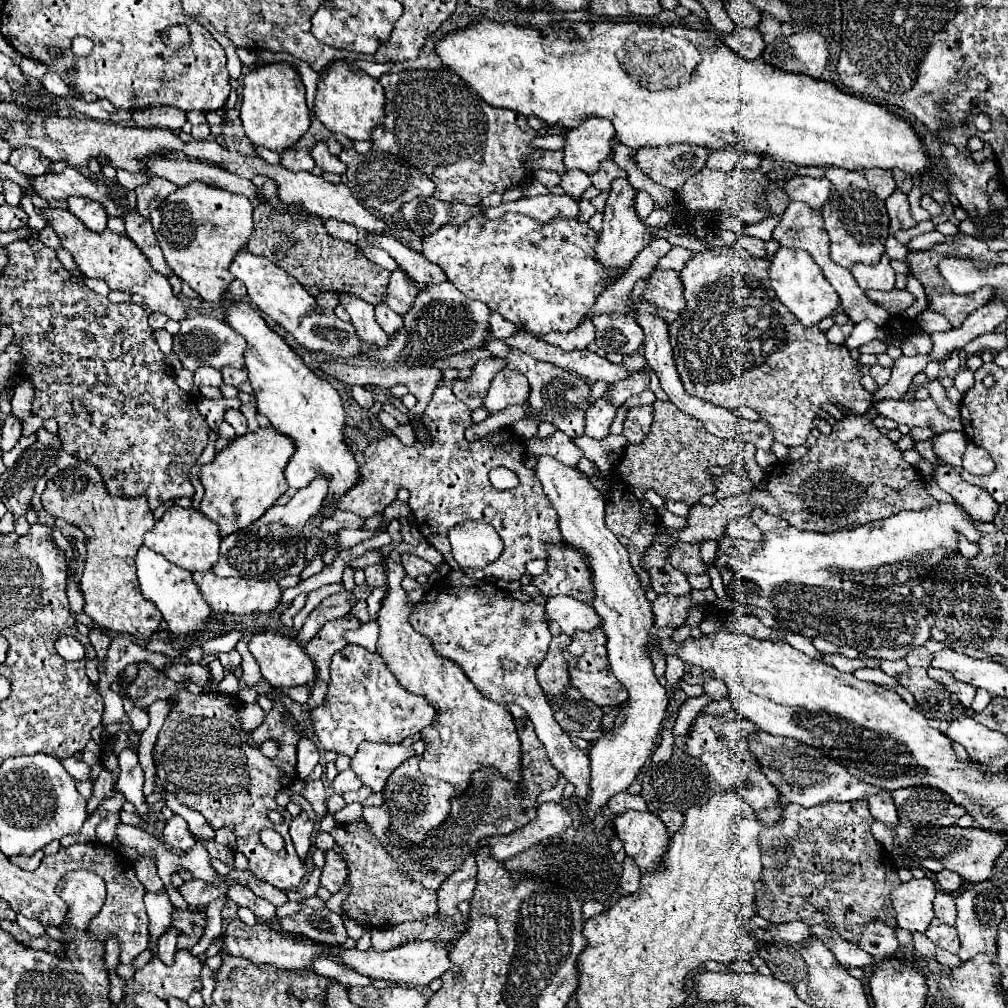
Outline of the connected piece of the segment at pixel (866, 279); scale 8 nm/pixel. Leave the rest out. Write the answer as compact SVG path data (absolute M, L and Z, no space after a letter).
M881 256L877 264L855 264L851 268L853 278L861 286L861 290L893 290L895 288L895 272L889 264L889 256Z

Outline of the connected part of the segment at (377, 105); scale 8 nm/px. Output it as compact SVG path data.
M337 60L327 66L317 82L315 116L327 126L329 132L341 132L351 140L369 140L371 130L383 122L383 102L385 94L377 78L345 60Z

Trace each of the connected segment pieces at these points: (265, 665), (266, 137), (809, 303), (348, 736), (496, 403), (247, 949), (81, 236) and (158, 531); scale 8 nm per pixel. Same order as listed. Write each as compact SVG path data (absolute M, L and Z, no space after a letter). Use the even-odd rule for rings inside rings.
M265 630L265 632L255 632L249 640L249 652L255 656L263 678L275 688L275 686L283 686L283 688L291 688L291 686L301 686L301 684L309 684L315 680L315 666L313 660L301 650L301 646L297 644L295 638L285 636L281 632L275 630Z
M277 62L257 66L249 74L245 74L241 120L251 144L275 152L291 148L307 132L311 124L309 108L305 104L305 86L301 82L297 68L289 62Z
M779 248L769 266L769 280L779 300L797 316L803 326L819 324L823 318L833 316L839 306L839 296L835 294L835 288L823 278L819 266L815 266L815 262L811 262L809 254L803 250Z
M347 644L331 658L329 690L323 706L311 712L311 722L325 750L353 758L363 740L401 742L429 726L433 722L433 714L435 710L427 706L423 698L407 694L407 690L395 682L395 676L387 670L379 652L371 654L361 646Z
M505 368L493 378L491 388L483 400L483 408L487 408L491 414L495 414L513 404L525 404L527 400L529 400L527 378L519 372Z
M231 920L231 924L227 926L227 936L223 938L225 954L251 958L251 962L255 962L255 964L275 964L277 968L291 968L291 970L311 970L311 962L315 958L319 958L321 950L323 950L323 946L313 940L295 942L295 938L287 938L285 934L271 930L269 926L263 926L259 922L249 928L241 920Z
M47 208L45 218L51 222L51 228L55 230L57 238L61 240L61 246L71 252L79 272L89 278L101 278L109 284L111 290L127 290L131 294L143 296L143 304L149 306L153 312L161 312L171 320L183 320L187 316L187 310L183 302L173 294L169 282L165 276L157 274L143 252L121 234L115 234L111 230L105 230L101 234L89 230L77 216L73 216L69 210L63 208Z
M171 506L159 522L155 522L153 530L145 534L145 546L155 550L157 554L165 556L169 562L189 570L211 570L211 566L219 558L219 526L209 520L201 510L197 508L181 508L181 506Z

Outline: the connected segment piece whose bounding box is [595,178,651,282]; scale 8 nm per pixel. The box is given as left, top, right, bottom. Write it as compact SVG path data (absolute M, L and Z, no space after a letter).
M619 178L613 182L609 200L607 200L605 212L603 212L603 230L599 232L599 240L595 244L595 260L609 270L607 282L613 282L617 278L617 274L611 268L617 268L621 272L627 270L631 266L633 258L651 242L651 232L647 232L647 228L635 214L633 198L635 198L635 188L629 184L629 180Z

